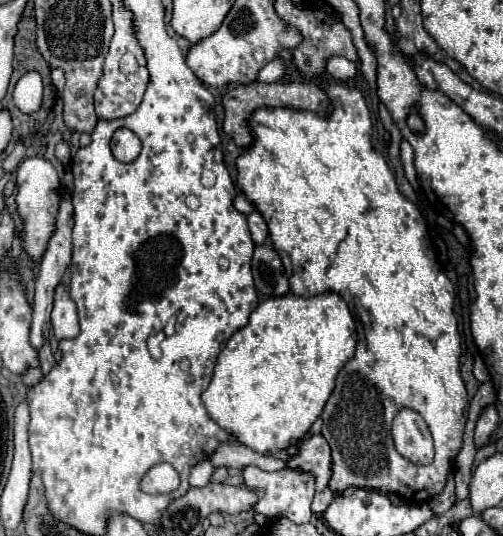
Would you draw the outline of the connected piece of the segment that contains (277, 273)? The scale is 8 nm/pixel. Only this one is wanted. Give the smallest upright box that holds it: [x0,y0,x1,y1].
[252,245,290,297]

